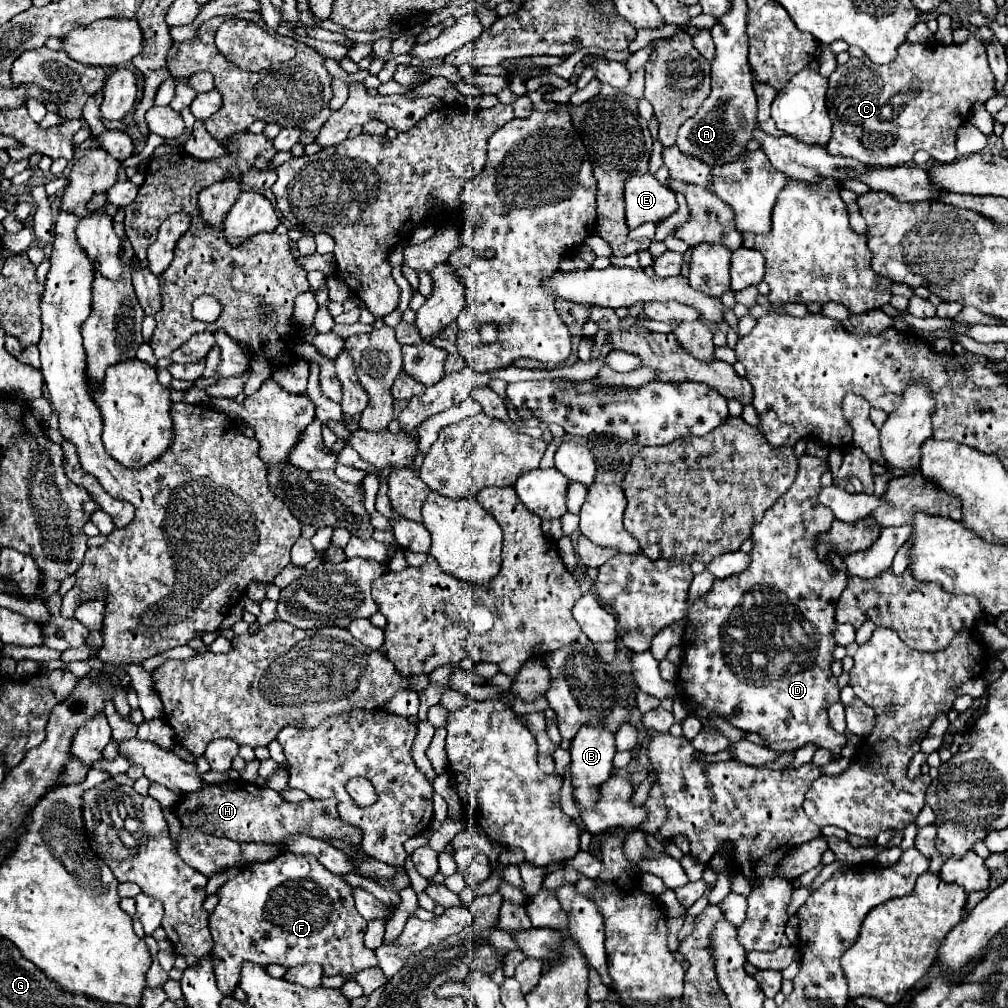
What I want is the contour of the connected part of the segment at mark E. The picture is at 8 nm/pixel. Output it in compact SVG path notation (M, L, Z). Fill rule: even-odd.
M651 173L635 175L625 183L627 227L635 229L641 223L659 223L679 209L675 193L663 187Z

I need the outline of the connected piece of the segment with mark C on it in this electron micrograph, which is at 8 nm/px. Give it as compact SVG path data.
M975 35L963 45L933 43L903 43L901 55L887 65L871 63L869 59L851 59L839 65L829 77L827 111L833 121L833 135L827 151L833 155L849 155L861 159L869 167L897 167L913 161L915 151L923 149L941 163L957 159L955 133L967 119L975 103L987 103L995 95L995 77L989 69L985 45Z

